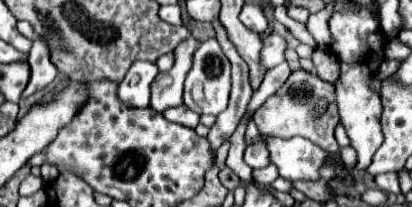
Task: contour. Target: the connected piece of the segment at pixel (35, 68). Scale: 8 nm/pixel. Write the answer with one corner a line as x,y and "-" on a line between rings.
34,38
34,48
28,52
28,64
30,64
32,76
30,76
30,82
28,82
28,86
26,86
24,94
22,94
24,98
34,94
36,90
46,88
58,74
56,66
50,60
50,52
48,52
44,40

